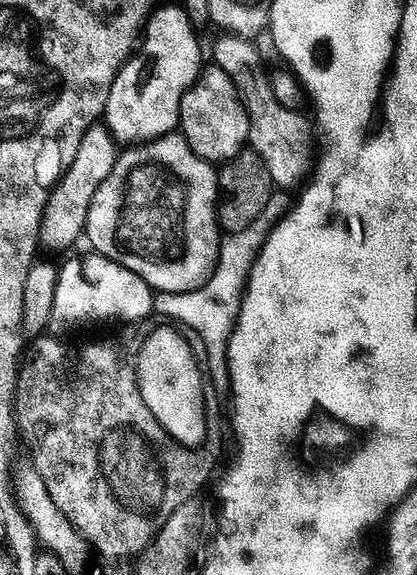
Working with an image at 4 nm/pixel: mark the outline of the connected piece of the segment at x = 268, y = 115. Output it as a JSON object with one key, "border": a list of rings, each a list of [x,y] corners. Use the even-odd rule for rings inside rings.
{"border":[[[225,33],[212,46],[211,61],[230,76],[248,113],[248,146],[260,157],[270,172],[275,187],[287,190],[300,180],[305,181],[312,168],[310,124],[299,110],[282,108],[274,100],[269,71],[263,70],[256,61],[260,54],[255,41],[238,34]],[[282,186],[282,187],[280,187]]]}

